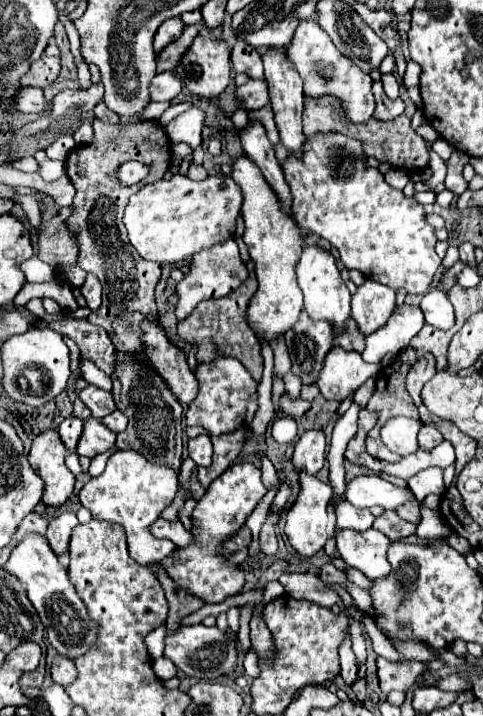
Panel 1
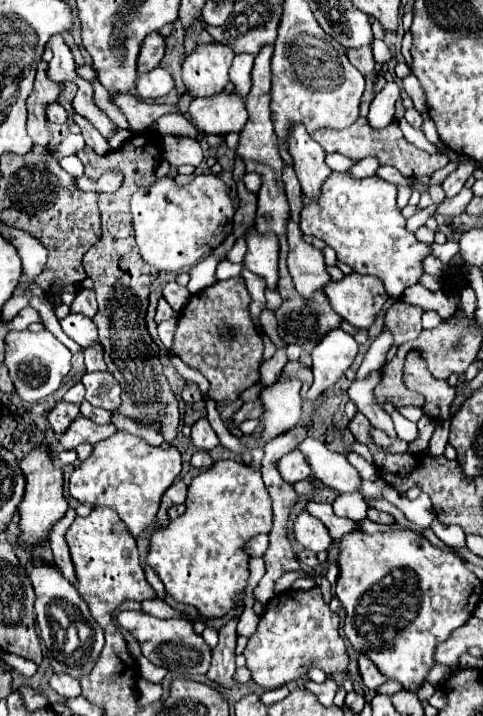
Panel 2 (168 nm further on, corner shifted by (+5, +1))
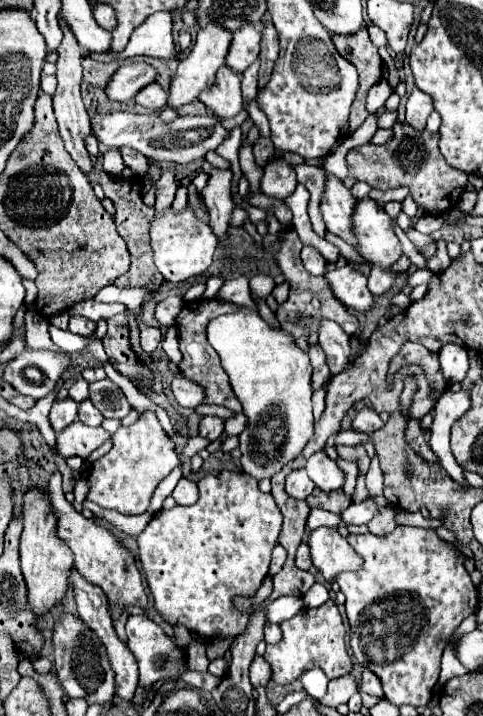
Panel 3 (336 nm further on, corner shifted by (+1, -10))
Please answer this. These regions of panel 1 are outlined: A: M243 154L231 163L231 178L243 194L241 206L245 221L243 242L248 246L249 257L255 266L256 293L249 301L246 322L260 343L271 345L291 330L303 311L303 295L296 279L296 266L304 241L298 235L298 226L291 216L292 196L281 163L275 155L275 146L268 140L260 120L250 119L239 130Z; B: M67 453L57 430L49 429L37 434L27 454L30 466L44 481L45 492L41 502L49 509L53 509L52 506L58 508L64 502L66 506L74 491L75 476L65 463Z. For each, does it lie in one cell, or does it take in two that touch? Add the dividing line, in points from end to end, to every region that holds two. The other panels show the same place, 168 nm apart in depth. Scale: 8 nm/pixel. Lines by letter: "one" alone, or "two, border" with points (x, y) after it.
A: two, border (243, 153), (254, 162), (265, 181), (277, 195), (282, 208), (290, 214)
B: one

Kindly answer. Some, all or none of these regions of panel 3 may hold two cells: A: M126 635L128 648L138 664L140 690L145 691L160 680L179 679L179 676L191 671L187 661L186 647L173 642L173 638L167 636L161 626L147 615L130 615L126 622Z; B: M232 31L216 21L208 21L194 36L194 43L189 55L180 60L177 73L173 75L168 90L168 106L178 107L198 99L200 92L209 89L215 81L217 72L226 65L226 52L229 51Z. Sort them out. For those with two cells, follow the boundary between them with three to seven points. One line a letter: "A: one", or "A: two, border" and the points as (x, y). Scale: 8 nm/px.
A: one
B: one

